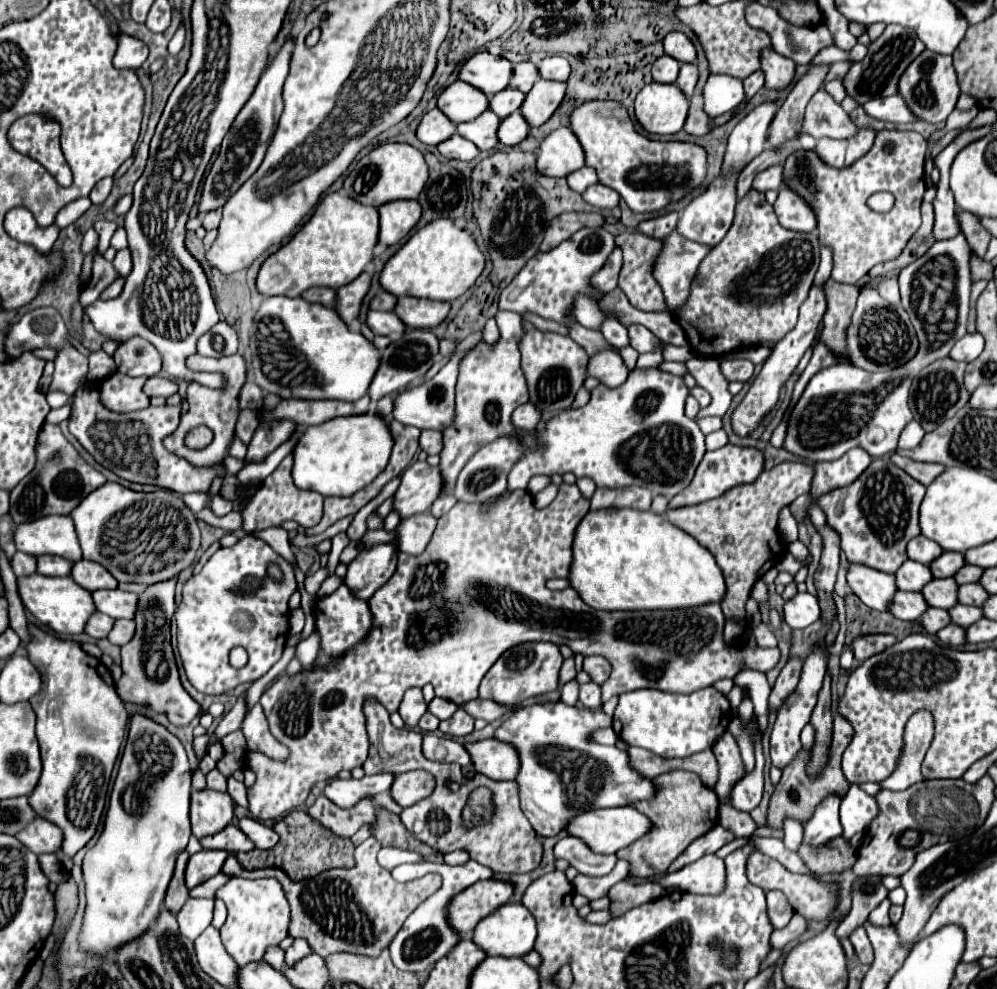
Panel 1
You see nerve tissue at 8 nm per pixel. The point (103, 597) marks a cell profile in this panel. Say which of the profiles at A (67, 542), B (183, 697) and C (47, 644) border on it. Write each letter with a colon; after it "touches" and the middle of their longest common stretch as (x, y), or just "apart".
A: apart
B: touches (137, 607)
C: apart

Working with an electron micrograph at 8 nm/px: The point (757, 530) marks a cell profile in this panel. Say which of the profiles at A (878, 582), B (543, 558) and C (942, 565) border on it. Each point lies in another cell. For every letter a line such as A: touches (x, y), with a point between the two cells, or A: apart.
A: apart
B: touches (722, 612)
C: apart

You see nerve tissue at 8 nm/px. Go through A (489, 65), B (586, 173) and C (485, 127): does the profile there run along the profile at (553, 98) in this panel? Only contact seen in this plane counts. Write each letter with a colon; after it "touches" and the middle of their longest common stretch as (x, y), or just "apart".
A: apart
B: apart
C: apart

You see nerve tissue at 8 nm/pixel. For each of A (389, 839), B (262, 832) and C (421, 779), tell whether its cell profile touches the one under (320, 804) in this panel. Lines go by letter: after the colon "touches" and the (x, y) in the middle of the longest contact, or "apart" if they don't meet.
A: touches (385, 812)
B: apart
C: touches (394, 800)

